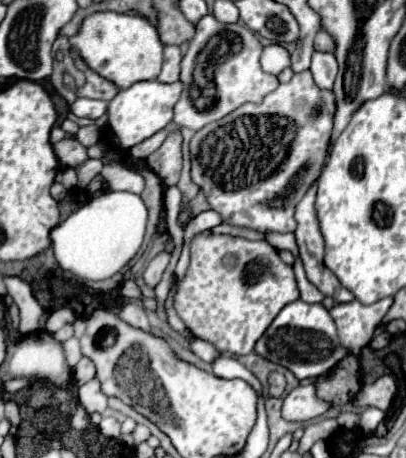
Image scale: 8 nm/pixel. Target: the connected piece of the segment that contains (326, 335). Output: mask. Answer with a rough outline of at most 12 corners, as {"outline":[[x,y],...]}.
{"outline":[[287,304],[255,352],[299,380],[347,356],[321,304]]}

